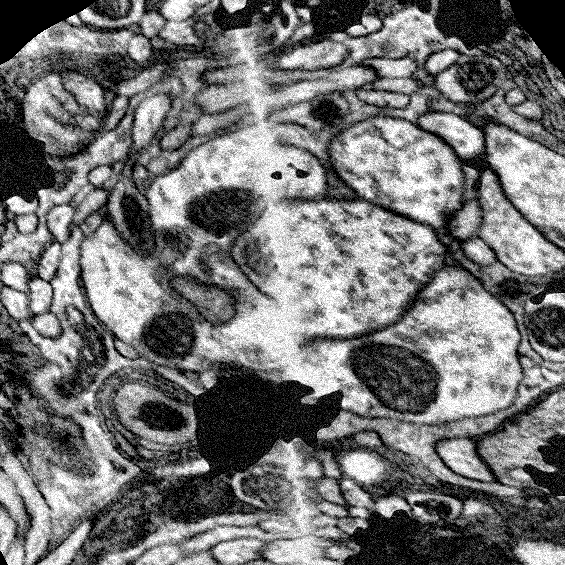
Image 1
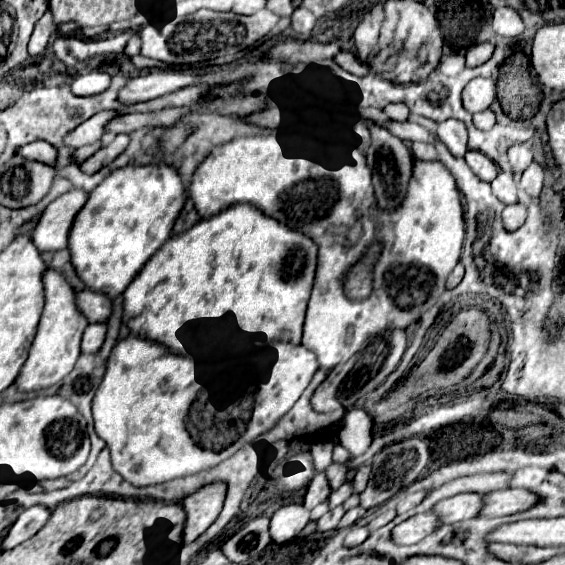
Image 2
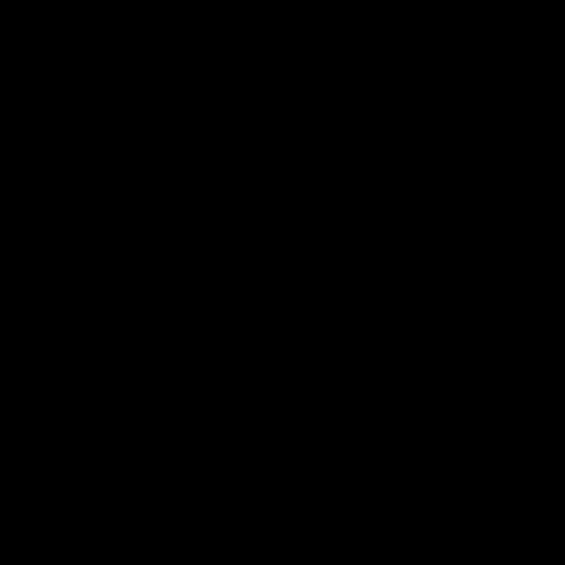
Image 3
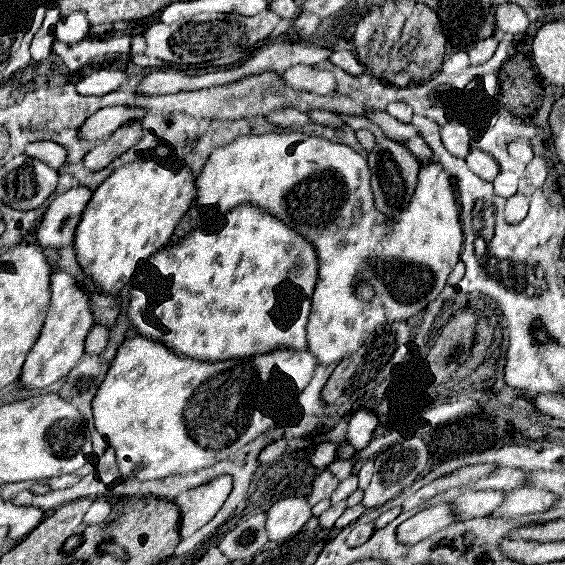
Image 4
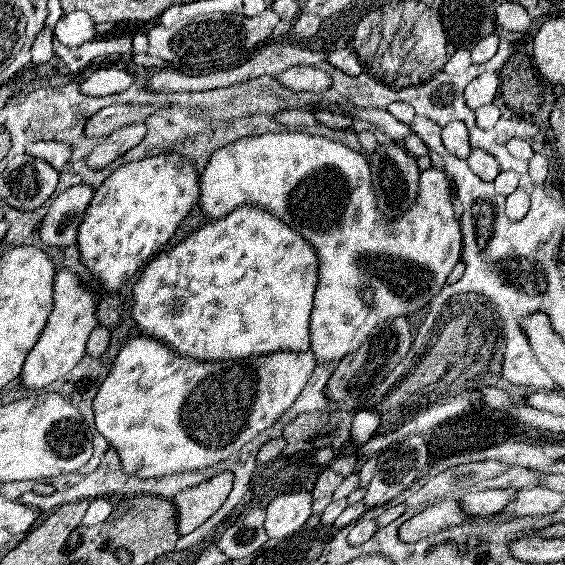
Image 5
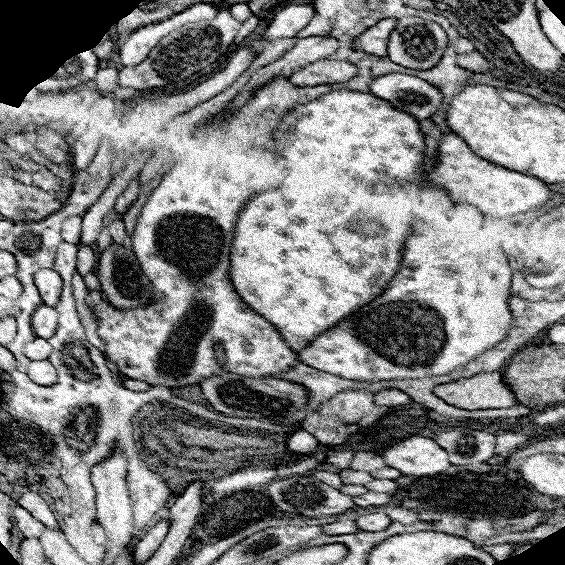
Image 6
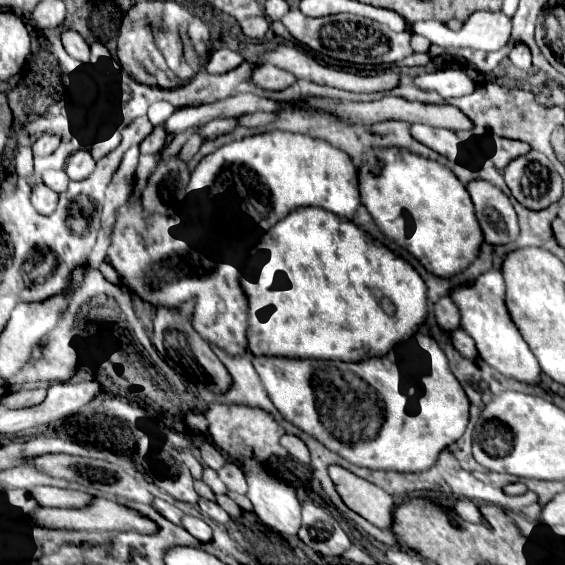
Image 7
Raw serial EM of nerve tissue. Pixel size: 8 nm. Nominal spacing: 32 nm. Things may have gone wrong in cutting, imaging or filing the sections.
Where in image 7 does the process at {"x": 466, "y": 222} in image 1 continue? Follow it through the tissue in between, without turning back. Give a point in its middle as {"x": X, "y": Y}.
{"x": 447, "y": 317}

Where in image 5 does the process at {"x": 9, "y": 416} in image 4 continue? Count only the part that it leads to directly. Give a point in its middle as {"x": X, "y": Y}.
{"x": 40, "y": 437}

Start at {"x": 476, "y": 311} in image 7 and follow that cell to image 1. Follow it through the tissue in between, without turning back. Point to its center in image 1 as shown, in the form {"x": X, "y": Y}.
{"x": 516, "y": 244}

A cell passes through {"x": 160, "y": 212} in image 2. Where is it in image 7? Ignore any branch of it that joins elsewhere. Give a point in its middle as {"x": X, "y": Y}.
{"x": 417, "y": 204}

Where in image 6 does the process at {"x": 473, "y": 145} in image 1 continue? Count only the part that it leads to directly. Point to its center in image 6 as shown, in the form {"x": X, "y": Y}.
{"x": 418, "y": 98}

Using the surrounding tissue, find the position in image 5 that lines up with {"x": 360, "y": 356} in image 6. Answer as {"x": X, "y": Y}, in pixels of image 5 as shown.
{"x": 266, "y": 396}

